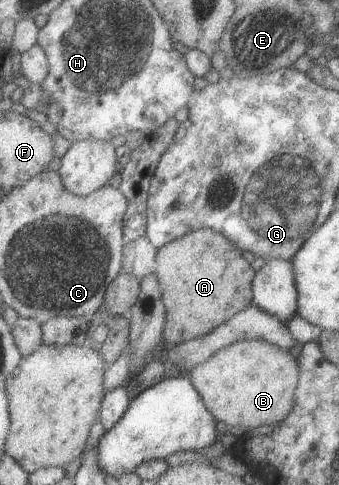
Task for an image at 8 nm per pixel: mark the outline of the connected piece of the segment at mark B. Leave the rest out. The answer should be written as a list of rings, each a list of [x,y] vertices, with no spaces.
[[[256,338],[221,348],[208,362],[191,370],[189,376],[214,418],[225,423],[231,431],[250,432],[262,424],[281,423],[295,409],[300,365],[289,350],[264,338]]]

